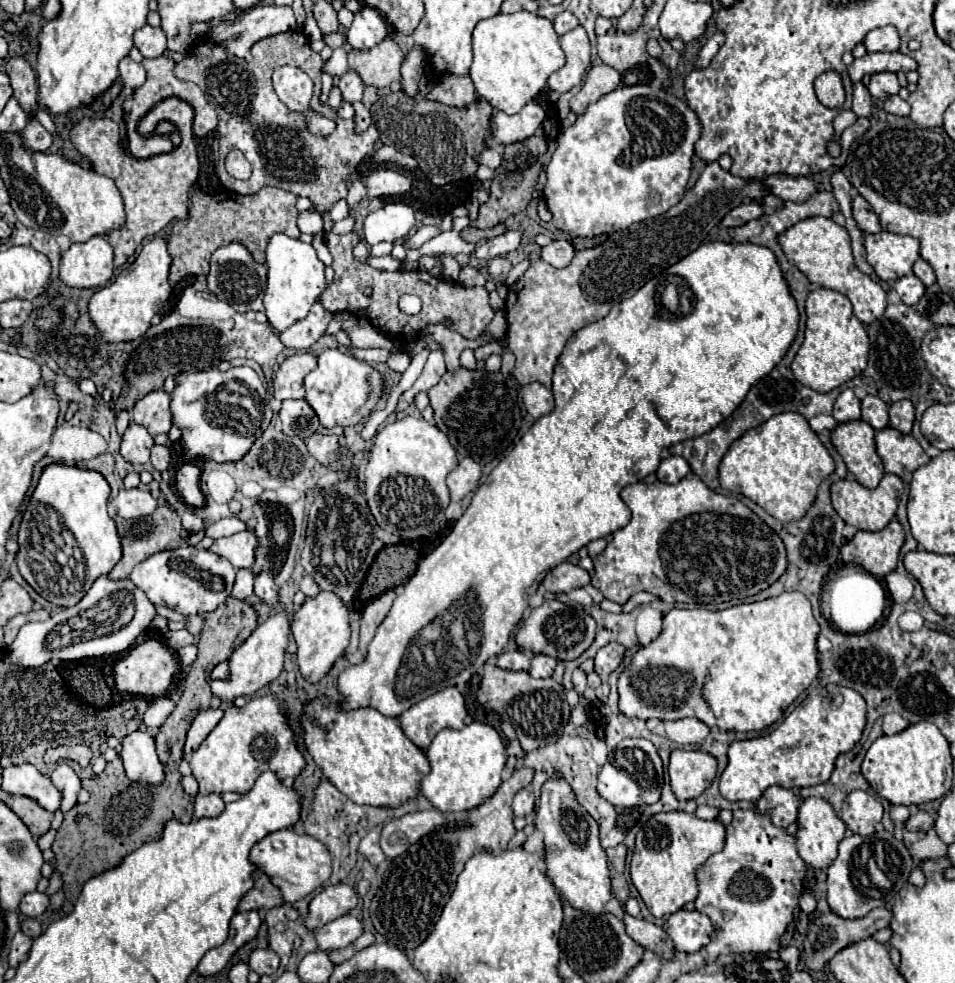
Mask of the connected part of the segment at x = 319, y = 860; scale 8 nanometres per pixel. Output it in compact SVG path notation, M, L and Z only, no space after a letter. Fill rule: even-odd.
M292 829L276 831L266 835L252 847L250 861L266 875L270 875L272 883L282 889L284 901L292 903L306 895L310 895L316 887L320 887L332 873L332 855L328 855L328 847L310 835L296 833Z

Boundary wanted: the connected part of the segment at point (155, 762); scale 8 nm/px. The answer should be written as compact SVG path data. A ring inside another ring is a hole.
M134 731L122 739L122 753L120 759L124 761L124 769L130 781L136 783L164 783L164 765L158 759L154 739L148 733Z

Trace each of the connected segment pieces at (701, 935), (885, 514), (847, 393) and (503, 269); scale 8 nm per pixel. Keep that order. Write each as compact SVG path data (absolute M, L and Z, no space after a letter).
M680 909L670 915L666 925L674 947L686 953L696 953L706 947L710 943L710 935L714 933L712 921L700 911Z
M884 475L884 479L876 489L866 489L854 479L842 479L834 483L830 491L832 491L832 505L836 513L848 525L854 525L856 529L862 529L862 531L880 531L894 519L898 509L898 495L902 495L904 485L898 475Z
M844 389L840 393L840 397L834 403L832 417L838 423L850 423L850 421L860 419L860 399L854 395L852 389Z
M496 257L496 259L490 261L490 277L494 281L500 281L502 283L510 269L512 269L512 263L506 257Z

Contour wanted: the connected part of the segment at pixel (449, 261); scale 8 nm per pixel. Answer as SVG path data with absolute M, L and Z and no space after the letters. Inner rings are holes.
M450 255L440 257L440 261L442 261L442 267L444 267L444 279L454 283L458 279L458 273L460 273L460 263Z

